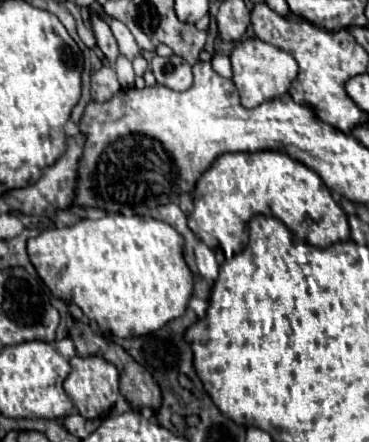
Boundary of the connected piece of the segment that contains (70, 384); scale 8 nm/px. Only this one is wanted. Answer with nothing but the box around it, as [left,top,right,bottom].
[64,357,118,419]

